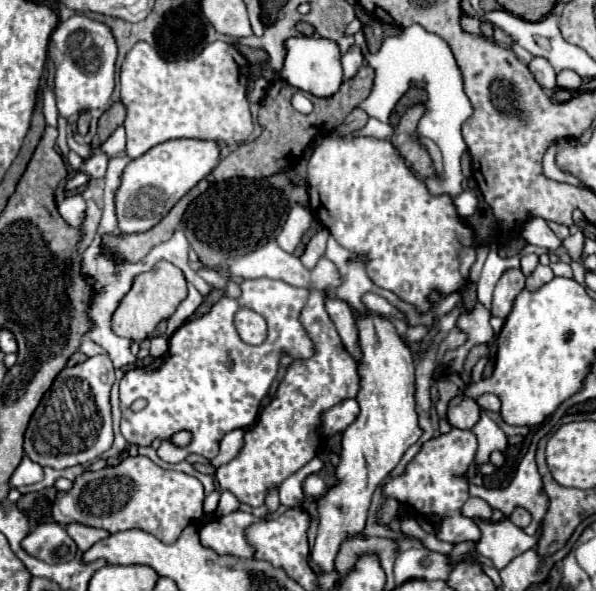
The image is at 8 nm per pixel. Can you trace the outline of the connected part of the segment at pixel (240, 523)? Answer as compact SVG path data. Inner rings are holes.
M231 512L227 516L221 516L209 524L205 524L199 532L201 544L205 548L211 548L219 556L237 556L237 558L249 558L253 556L253 548L247 544L243 532L253 522L259 522L261 518L255 518L253 514L245 512Z

